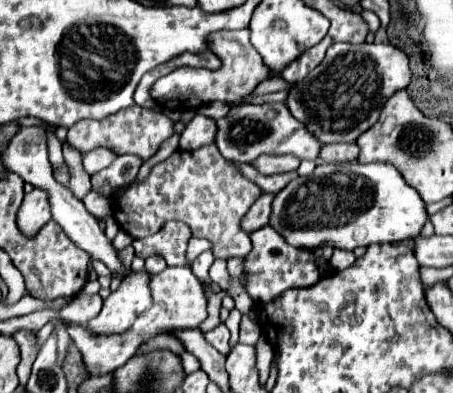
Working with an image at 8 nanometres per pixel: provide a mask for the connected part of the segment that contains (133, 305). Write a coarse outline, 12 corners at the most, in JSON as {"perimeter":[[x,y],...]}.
{"perimeter":[[131,273],[87,327],[119,335],[151,307],[149,273]]}

